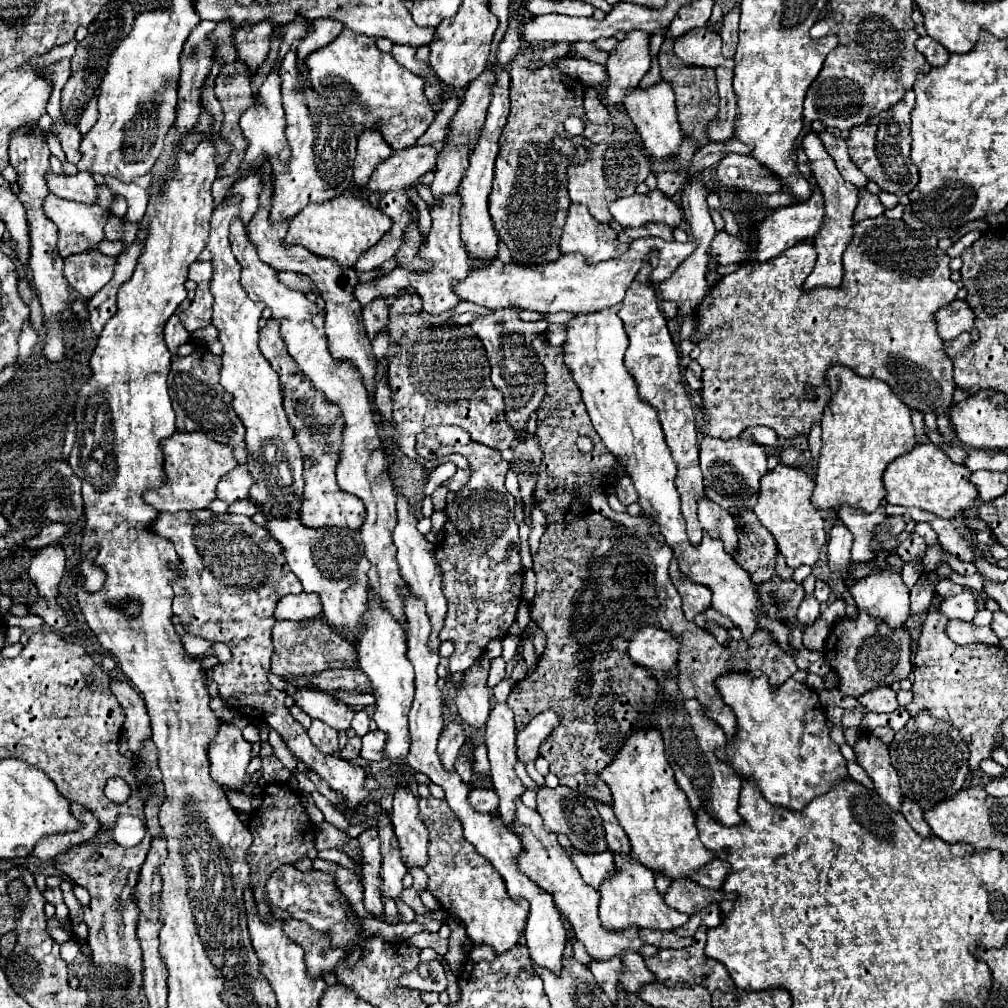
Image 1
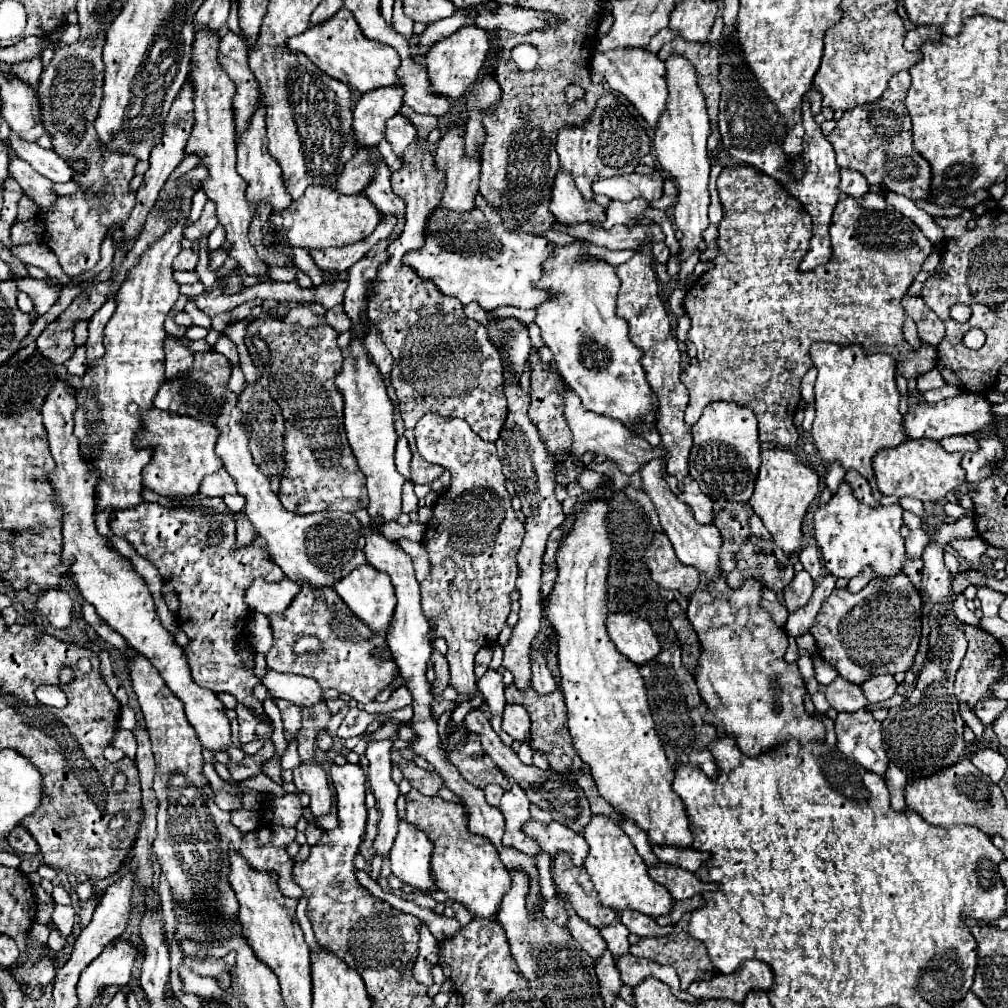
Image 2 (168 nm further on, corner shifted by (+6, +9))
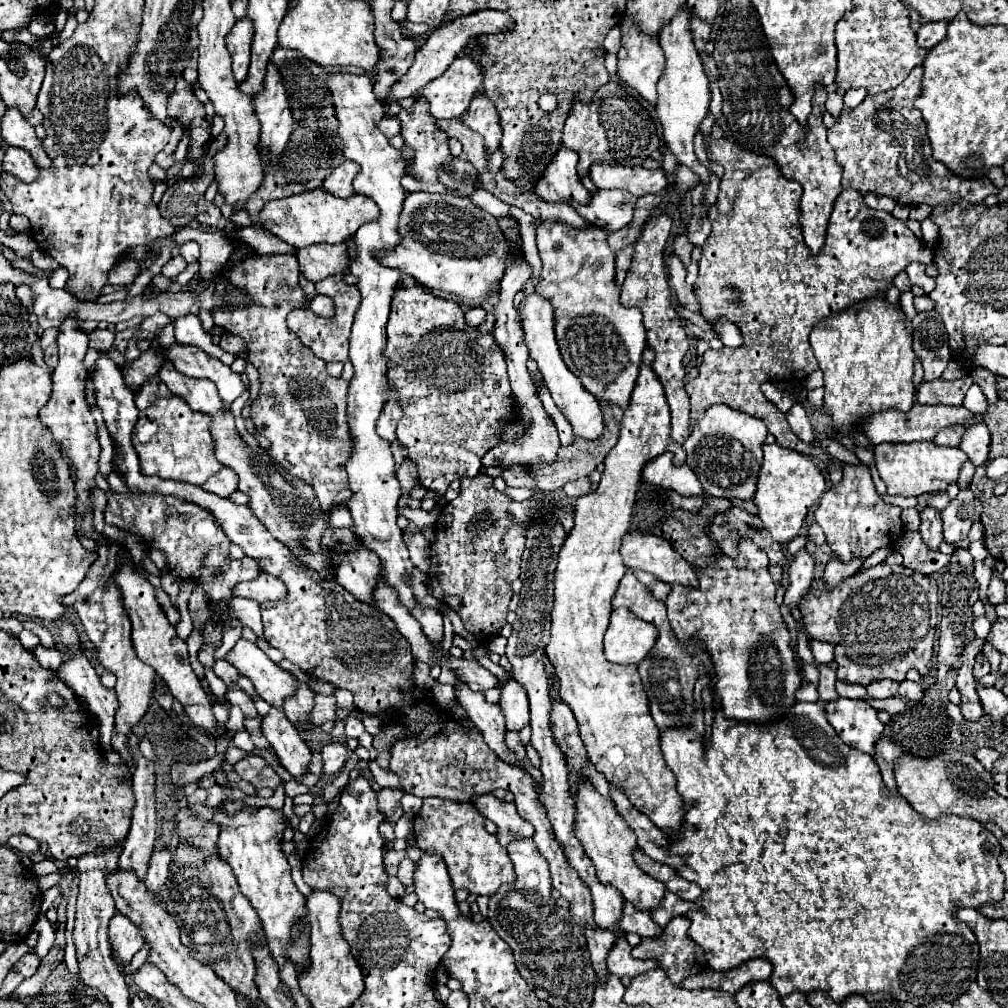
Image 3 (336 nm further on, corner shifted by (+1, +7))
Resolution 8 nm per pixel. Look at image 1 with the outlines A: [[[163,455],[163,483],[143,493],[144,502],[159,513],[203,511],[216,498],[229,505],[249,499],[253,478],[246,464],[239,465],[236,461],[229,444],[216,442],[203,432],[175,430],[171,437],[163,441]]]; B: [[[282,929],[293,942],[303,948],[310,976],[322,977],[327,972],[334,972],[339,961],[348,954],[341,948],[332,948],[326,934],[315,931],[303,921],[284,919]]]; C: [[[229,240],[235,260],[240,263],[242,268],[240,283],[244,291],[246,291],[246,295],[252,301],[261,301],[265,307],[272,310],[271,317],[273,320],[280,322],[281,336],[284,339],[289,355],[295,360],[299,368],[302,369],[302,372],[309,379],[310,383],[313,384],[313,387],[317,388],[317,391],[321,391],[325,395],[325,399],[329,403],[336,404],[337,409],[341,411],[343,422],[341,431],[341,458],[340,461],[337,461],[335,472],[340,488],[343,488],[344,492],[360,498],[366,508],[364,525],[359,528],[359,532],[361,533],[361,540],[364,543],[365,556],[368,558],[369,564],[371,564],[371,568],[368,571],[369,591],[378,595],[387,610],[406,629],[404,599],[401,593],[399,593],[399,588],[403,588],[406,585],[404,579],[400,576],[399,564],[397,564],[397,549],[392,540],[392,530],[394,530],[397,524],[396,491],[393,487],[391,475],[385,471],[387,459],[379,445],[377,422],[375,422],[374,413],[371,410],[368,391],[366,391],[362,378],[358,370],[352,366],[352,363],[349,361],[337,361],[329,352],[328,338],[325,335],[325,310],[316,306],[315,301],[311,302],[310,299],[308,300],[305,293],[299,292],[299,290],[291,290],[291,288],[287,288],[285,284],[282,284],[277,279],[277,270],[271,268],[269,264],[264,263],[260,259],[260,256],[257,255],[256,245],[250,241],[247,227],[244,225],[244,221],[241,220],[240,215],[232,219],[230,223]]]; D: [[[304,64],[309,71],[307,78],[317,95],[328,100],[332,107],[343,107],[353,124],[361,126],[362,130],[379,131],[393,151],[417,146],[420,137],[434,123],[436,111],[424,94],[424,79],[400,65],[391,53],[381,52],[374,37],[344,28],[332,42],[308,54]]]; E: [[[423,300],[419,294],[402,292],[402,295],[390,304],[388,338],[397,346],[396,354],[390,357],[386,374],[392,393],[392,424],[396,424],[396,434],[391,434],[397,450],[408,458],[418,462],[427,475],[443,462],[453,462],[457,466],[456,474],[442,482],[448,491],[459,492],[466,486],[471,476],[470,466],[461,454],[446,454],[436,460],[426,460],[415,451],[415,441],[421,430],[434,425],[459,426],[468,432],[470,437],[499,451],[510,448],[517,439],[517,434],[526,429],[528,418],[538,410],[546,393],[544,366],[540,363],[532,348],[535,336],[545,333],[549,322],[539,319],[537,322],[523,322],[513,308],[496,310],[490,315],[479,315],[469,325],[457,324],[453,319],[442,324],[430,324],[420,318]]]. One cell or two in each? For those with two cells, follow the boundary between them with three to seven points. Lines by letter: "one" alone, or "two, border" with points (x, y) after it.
A: two, border (239, 465), (228, 471), (218, 481), (215, 488), (216, 497)
B: one
C: one
D: one
E: two, border (468, 325), (484, 348), (490, 371), (488, 378), (500, 392), (504, 415), (516, 434)

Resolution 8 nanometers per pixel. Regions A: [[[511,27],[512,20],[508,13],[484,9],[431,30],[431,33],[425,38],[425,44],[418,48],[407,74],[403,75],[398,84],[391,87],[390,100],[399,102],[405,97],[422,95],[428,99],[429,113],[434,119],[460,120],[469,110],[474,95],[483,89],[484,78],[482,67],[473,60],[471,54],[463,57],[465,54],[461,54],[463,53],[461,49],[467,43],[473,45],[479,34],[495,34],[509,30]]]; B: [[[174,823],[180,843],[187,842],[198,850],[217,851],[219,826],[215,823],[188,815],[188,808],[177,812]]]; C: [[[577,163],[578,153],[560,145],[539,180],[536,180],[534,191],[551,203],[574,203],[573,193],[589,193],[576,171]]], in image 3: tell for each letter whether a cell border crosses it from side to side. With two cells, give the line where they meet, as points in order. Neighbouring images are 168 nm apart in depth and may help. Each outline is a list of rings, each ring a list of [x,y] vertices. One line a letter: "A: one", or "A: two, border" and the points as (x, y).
A: two, border (461, 54), (434, 78), (420, 92), (421, 94)
B: one
C: one

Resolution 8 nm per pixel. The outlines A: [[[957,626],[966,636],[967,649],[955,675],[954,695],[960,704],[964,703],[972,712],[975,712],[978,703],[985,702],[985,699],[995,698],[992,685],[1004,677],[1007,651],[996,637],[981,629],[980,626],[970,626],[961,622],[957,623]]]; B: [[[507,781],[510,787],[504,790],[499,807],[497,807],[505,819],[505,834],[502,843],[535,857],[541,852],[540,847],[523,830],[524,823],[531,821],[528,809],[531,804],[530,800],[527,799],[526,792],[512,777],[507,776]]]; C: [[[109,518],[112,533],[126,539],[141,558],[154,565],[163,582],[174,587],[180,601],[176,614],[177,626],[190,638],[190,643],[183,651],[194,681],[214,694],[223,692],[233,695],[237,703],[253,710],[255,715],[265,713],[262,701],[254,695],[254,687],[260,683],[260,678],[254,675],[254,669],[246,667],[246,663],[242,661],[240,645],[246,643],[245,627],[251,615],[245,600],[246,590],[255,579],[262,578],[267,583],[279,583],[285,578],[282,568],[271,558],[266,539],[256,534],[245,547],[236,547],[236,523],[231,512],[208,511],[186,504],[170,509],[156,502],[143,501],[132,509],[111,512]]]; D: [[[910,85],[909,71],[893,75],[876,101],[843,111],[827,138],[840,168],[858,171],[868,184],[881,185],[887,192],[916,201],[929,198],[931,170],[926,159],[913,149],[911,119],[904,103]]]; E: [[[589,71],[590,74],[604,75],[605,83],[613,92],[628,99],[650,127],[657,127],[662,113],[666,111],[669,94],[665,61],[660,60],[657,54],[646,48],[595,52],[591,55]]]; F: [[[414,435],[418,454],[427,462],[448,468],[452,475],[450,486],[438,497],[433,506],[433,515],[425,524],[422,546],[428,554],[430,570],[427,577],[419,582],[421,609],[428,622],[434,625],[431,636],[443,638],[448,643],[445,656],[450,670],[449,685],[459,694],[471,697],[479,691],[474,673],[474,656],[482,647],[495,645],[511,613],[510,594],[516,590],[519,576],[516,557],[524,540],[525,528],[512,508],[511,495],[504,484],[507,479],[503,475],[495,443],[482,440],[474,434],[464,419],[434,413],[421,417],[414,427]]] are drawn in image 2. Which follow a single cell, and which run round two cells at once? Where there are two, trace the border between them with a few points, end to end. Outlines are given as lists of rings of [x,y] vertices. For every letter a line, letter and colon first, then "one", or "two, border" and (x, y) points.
A: one
B: one
C: one
D: one
E: one
F: one

